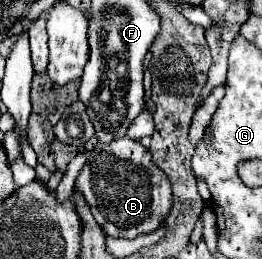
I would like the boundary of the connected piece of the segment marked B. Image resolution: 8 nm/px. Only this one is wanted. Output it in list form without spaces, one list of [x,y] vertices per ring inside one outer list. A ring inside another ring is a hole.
[[[128,136],[108,144],[98,142],[76,178],[76,188],[84,194],[104,234],[112,238],[136,238],[154,232],[162,226],[172,204],[172,188],[166,174],[152,164],[150,152]]]

